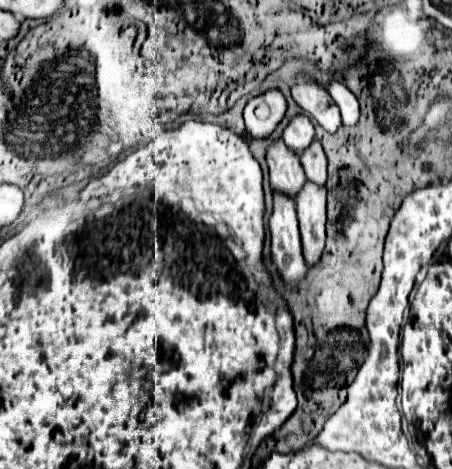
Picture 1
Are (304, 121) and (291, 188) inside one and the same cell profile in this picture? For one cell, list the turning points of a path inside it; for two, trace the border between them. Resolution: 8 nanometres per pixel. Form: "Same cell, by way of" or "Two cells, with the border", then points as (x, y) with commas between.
Two cells, with the border (281, 134), (281, 137), (283, 138), (285, 145), (288, 146), (290, 150), (293, 150), (293, 153), (296, 153), (299, 157)

